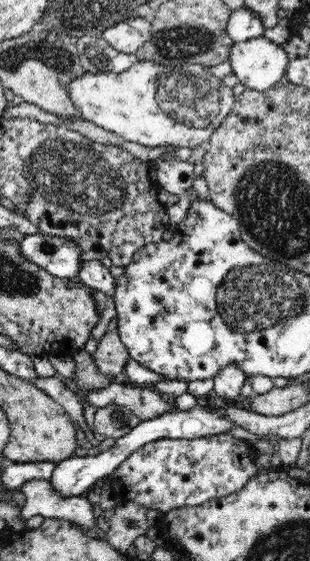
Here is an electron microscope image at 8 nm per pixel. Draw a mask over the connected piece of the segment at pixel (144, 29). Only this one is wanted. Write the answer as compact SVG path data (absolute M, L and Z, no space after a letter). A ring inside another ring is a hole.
M132 18L105 29L99 36L119 53L134 55L150 35L151 22L144 18Z

